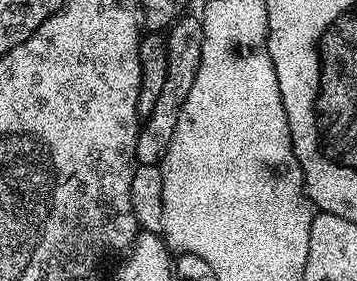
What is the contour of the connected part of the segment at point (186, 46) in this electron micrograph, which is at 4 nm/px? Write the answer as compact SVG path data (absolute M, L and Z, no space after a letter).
M200 17L178 18L172 26L168 27L165 43L167 44L167 81L159 91L159 100L155 100L155 108L151 108L151 112L144 115L137 132L136 161L142 166L158 165L171 144L171 136L175 136L175 124L179 124L179 112L187 100L187 92L191 92L191 84L195 84L195 76L199 72L201 63L203 28Z

